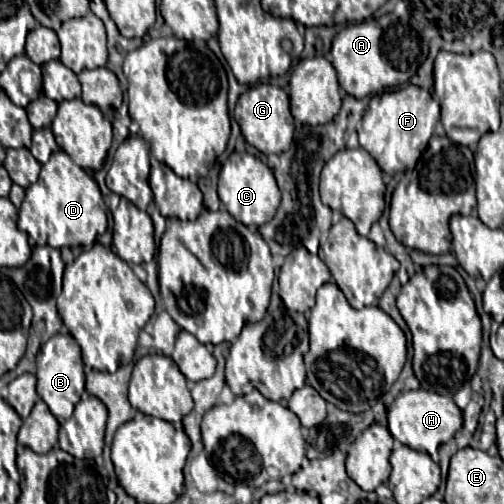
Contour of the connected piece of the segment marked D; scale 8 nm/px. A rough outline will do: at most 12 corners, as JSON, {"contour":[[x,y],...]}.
{"contour":[[64,151],[26,189],[17,227],[37,245],[90,249],[108,227],[88,173]]}

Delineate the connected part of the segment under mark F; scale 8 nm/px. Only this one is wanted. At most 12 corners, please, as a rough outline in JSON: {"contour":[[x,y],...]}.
{"contour":[[408,85],[370,99],[359,144],[388,175],[412,169],[440,105]]}

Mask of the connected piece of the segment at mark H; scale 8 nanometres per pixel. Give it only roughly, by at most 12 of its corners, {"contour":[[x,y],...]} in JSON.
{"contour":[[400,393],[388,429],[406,447],[436,455],[462,427],[452,397]]}

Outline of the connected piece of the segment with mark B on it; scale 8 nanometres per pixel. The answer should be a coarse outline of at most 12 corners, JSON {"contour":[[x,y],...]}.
{"contour":[[56,333],[36,357],[38,395],[64,423],[84,393],[72,335]]}

